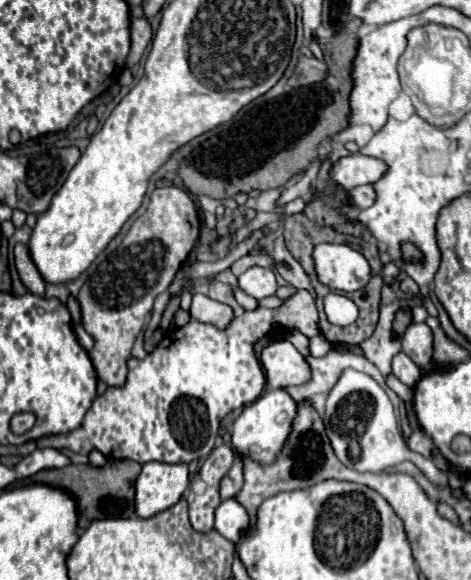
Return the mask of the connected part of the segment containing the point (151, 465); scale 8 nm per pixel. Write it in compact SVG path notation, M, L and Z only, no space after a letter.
M147 462L135 482L135 512L139 518L151 518L175 506L189 486L187 464Z

